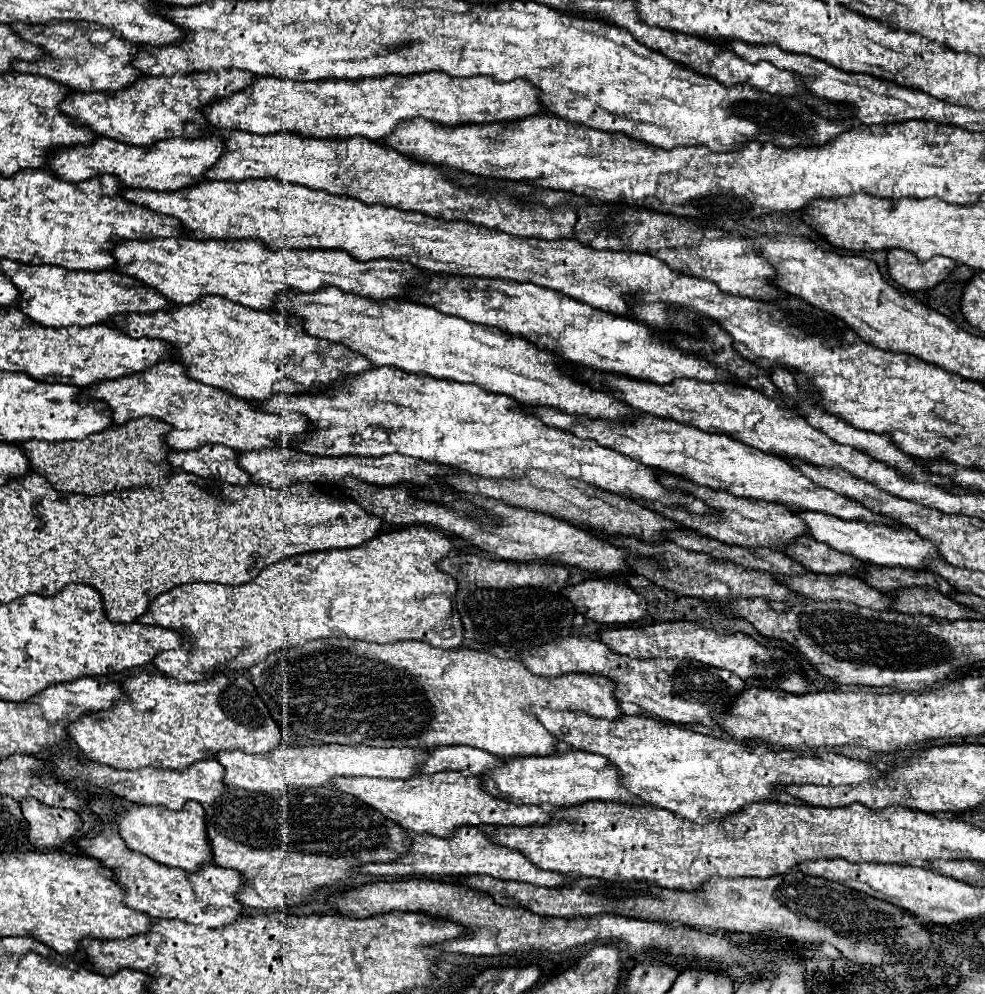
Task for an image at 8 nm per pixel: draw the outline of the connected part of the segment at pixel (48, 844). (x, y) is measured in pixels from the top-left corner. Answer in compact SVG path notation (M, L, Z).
M25 798L21 808L29 822L29 842L35 848L61 848L81 830L81 818L73 810L51 808L35 798Z

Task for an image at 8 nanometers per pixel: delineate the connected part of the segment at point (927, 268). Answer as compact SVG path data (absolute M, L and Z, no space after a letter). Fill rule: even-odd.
M901 248L889 250L887 264L891 278L907 290L933 288L957 266L957 262L951 258L931 258L927 262L919 262L915 254L909 254Z

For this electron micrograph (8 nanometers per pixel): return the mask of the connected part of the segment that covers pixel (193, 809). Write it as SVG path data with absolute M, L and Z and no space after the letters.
M195 800L187 802L185 808L179 812L165 806L135 806L123 814L119 830L131 850L147 854L149 858L165 866L195 872L201 870L205 864L213 864L213 848L209 844L205 828L205 810Z

